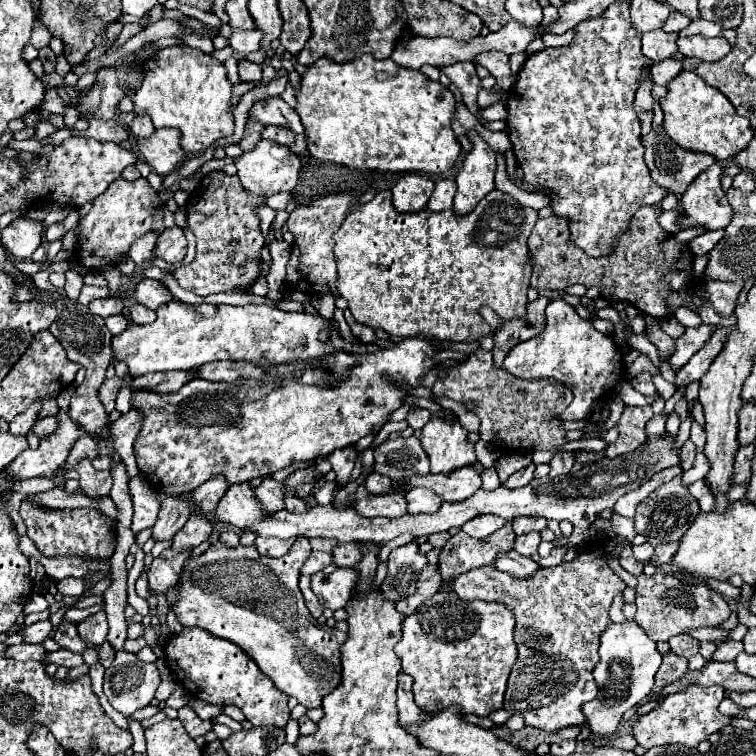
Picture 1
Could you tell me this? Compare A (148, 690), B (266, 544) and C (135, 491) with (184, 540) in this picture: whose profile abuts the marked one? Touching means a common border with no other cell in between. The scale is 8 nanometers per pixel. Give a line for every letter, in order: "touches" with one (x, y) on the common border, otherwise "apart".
A: apart
B: apart
C: apart

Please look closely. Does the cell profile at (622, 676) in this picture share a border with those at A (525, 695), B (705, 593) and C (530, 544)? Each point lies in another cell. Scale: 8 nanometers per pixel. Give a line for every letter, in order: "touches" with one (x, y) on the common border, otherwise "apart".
A: touches (593, 676)
B: touches (645, 631)
C: apart

